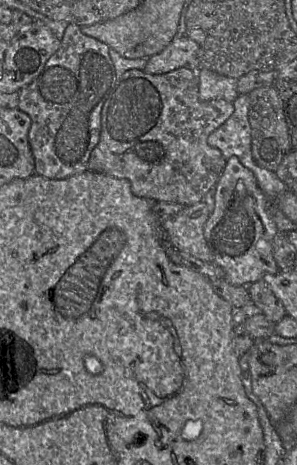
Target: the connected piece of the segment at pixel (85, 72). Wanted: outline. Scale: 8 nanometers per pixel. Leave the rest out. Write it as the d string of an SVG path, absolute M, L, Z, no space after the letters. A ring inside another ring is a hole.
M69 23L59 49L47 60L40 74L19 90L17 108L31 119L28 140L35 174L50 179L64 179L89 170L90 154L100 139L103 103L117 79L109 49L107 44L83 34L80 26Z

